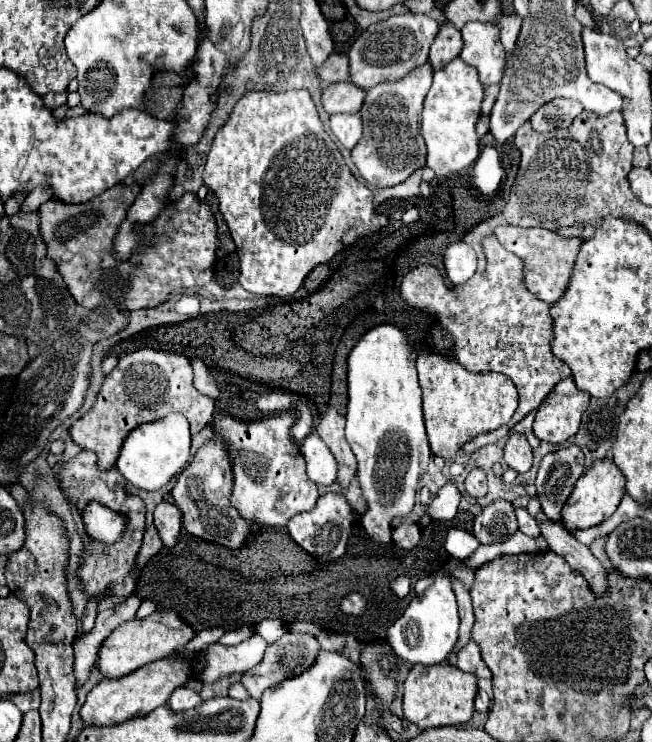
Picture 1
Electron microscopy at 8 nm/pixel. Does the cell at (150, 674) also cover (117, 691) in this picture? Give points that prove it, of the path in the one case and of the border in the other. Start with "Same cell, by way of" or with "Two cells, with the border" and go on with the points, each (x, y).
Same cell, by way of (135, 681)

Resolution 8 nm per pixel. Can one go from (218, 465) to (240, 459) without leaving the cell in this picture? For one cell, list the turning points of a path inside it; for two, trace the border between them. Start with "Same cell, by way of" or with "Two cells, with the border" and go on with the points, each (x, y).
Two cells, with the border (214, 436), (217, 436), (226, 443), (233, 476), (230, 502), (232, 508), (235, 508), (236, 512), (239, 512), (241, 516)

